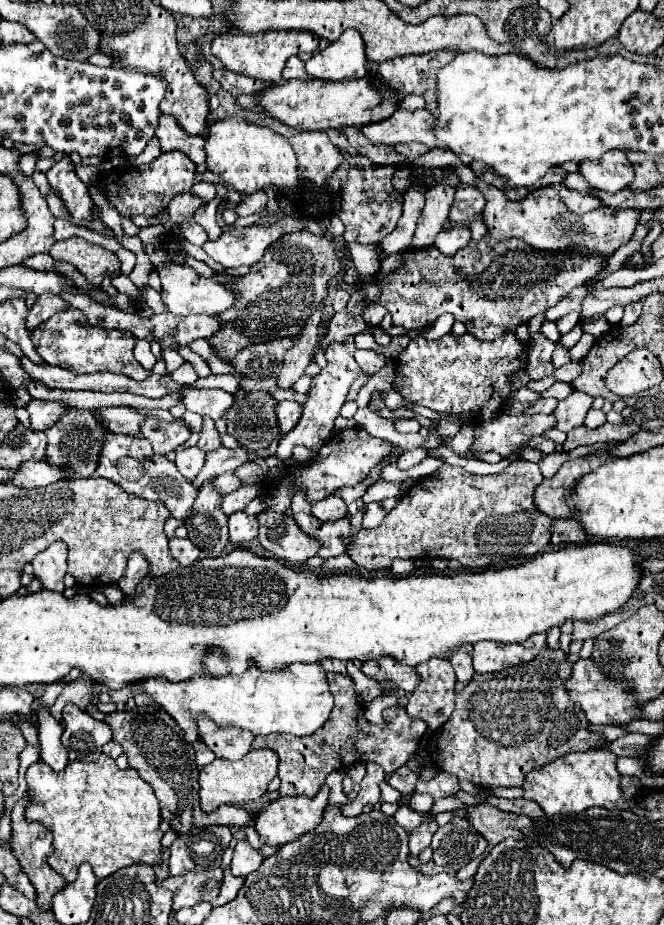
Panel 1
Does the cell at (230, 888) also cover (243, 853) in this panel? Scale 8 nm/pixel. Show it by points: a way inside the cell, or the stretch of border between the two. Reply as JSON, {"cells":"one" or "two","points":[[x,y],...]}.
{"cells":"two","points":[[231,868],[231,871],[236,876],[245,877]]}

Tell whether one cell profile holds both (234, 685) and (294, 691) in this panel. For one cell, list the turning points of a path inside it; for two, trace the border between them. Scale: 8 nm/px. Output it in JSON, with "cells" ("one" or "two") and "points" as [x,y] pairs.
{"cells":"one","points":[[251,701]]}

